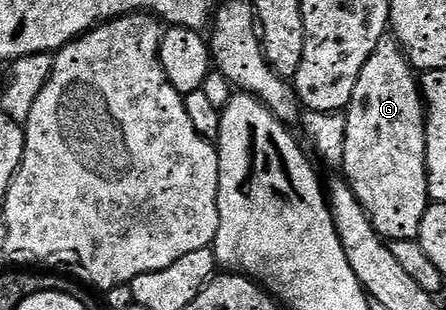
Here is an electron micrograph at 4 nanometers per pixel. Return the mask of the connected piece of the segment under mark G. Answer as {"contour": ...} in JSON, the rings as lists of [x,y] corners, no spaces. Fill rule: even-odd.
{"contour":[[[386,33],[378,41],[374,53],[370,53],[370,61],[362,65],[362,73],[358,73],[358,85],[354,85],[354,97],[350,97],[350,105],[346,108],[345,159],[342,166],[343,178],[366,209],[376,232],[385,241],[420,238],[422,217],[430,202],[425,118],[426,108],[417,72],[404,56],[396,36]]]}

